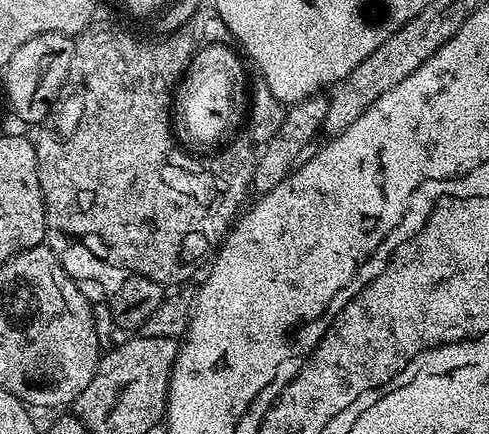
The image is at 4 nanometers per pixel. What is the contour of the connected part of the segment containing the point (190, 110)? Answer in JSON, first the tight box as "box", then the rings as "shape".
{"box":[172,45,248,153],"shape":[[[207,45],[190,60],[172,96],[172,126],[174,137],[184,145],[190,153],[198,153],[201,147],[214,147],[225,144],[231,137],[239,134],[238,126],[243,126],[248,115],[248,83],[246,87],[246,71],[238,60],[239,52],[226,45]]]}

